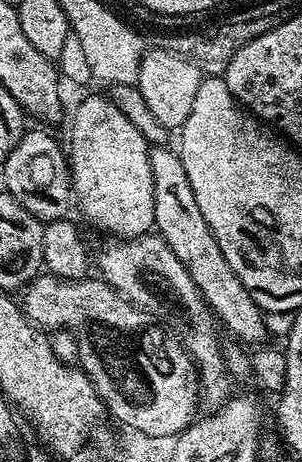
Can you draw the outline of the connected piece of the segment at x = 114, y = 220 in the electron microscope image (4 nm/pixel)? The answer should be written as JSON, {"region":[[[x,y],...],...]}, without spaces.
{"region":[[[104,93],[93,94],[90,98],[85,98],[73,110],[73,123],[69,126],[69,146],[67,142],[67,157],[71,167],[73,176],[73,192],[75,195],[76,205],[81,206],[81,214],[94,226],[97,230],[109,230],[110,235],[118,238],[137,238],[140,234],[150,233],[154,229],[153,221],[155,220],[155,196],[153,195],[153,177],[151,176],[151,160],[149,159],[150,145],[146,142],[144,136],[139,132],[139,128],[135,128],[135,124],[131,124],[131,120],[127,120],[127,116],[123,116],[123,112],[119,112],[119,108],[114,104],[112,98]]]}

